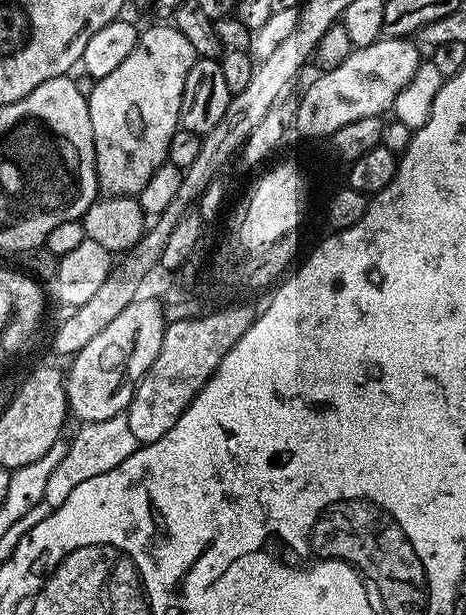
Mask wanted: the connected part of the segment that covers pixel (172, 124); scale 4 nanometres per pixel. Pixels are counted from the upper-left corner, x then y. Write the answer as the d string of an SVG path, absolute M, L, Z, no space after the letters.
M175 24L152 25L149 29L144 27L140 29L138 43L134 43L134 51L130 51L128 58L115 71L110 71L110 75L95 82L92 90L87 90L90 127L94 127L96 184L101 194L110 197L138 195L142 187L146 187L150 175L154 175L154 171L167 162L170 139L181 128L180 108L186 75L190 75L190 67L194 67L197 60L194 47L190 47L190 39L186 39Z

